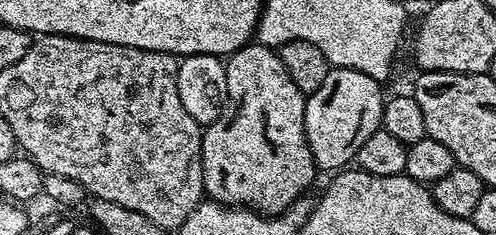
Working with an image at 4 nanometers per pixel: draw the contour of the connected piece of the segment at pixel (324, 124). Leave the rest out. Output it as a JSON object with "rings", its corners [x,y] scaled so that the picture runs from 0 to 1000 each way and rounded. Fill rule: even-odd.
{"rings":[[[667,285],[645,383],[617,413],[613,553],[629,672],[643,719],[663,740],[696,719],[720,668],[726,621],[770,536],[772,362],[726,315],[726,298]]]}

